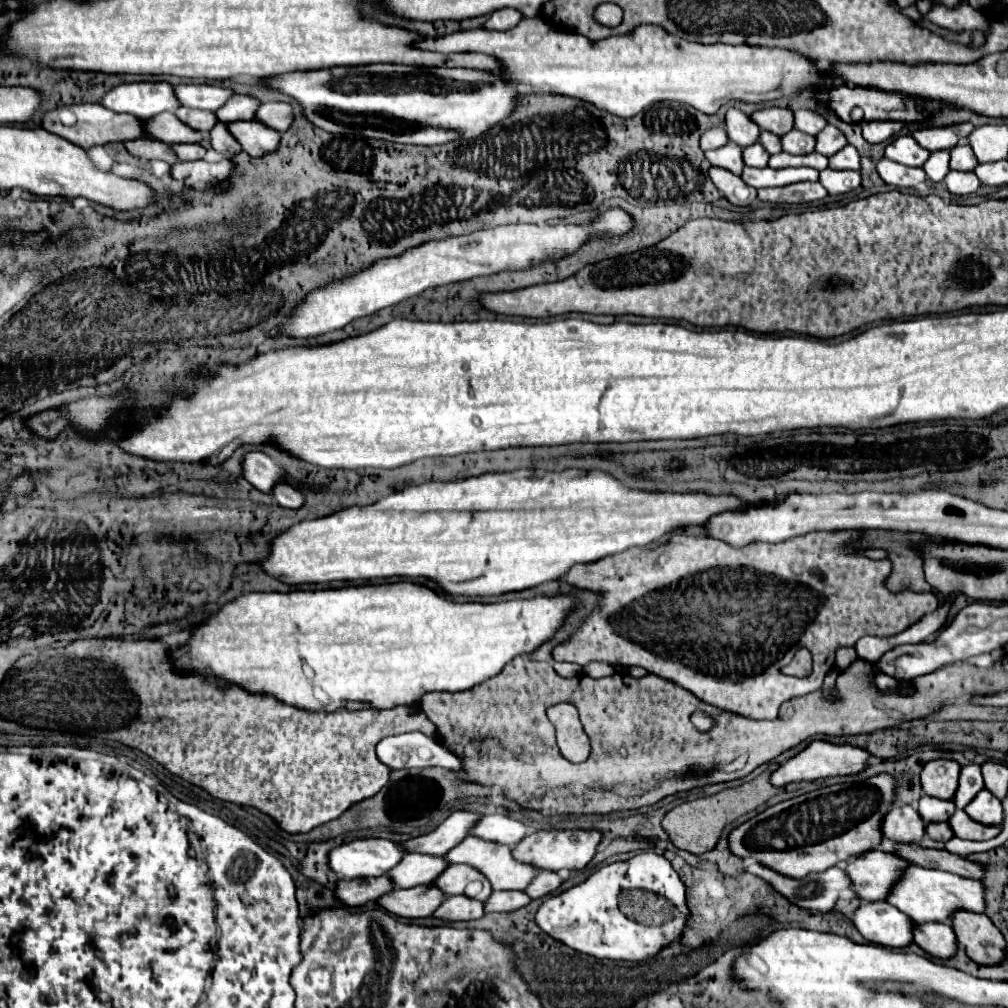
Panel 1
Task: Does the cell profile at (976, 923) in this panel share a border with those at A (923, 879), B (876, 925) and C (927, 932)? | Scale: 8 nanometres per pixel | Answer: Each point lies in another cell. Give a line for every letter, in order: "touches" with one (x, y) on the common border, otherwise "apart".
A: touches (967, 910)
B: apart
C: touches (955, 935)

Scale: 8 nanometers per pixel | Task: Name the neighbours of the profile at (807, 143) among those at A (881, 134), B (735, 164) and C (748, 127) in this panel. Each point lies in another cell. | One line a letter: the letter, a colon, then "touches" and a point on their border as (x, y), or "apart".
A: apart
B: apart
C: apart

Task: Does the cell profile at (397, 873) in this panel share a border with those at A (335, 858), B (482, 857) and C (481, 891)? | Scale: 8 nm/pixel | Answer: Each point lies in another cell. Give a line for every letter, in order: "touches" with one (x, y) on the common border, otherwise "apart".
A: touches (398, 862)
B: touches (447, 860)
C: touches (441, 873)

